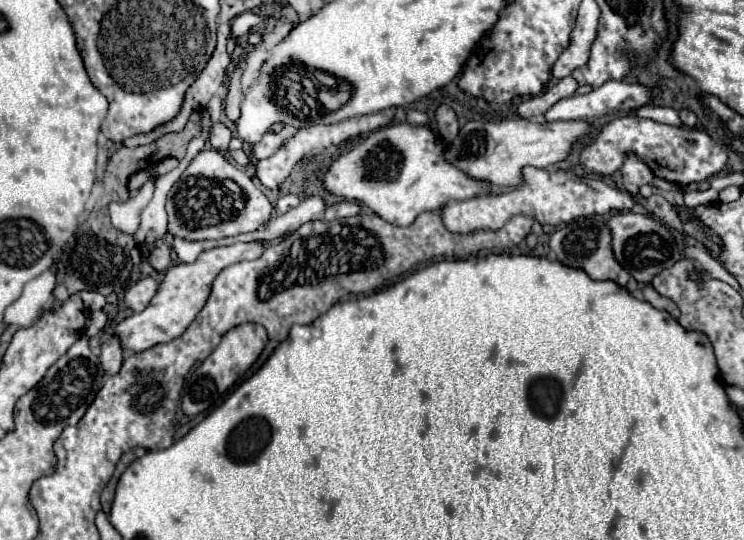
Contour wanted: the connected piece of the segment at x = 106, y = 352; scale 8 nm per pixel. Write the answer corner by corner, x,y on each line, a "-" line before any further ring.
111,337
109,341
103,343
101,365
103,365
105,373
109,373
109,375
119,373
121,363
123,363
123,357
125,357
125,351
123,351
123,345
121,345
119,337

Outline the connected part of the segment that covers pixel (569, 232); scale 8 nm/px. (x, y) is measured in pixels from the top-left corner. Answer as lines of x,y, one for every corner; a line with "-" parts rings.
599,215
581,217
561,229
557,229
549,239
549,247
555,253
555,259
559,263
573,267
573,269
583,269
591,279
597,279
597,281
609,279
625,289
631,287
629,273
625,273
625,269
621,269
621,265
617,265
617,261
613,261
613,251
609,249
609,227

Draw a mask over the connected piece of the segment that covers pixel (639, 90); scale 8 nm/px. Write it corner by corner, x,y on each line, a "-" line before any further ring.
605,81
587,95
573,95
557,101
545,111
545,121
571,121
571,119
597,119
619,111
643,107
651,99
651,91
643,85
625,81

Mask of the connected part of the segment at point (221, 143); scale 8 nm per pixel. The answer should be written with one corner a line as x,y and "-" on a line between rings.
215,123
213,125
213,131
211,131
211,139
209,139
209,143
217,149
217,151
221,151
221,153
225,153
227,149
229,149
229,141
231,141
231,131
225,127
225,125
221,125
221,123

